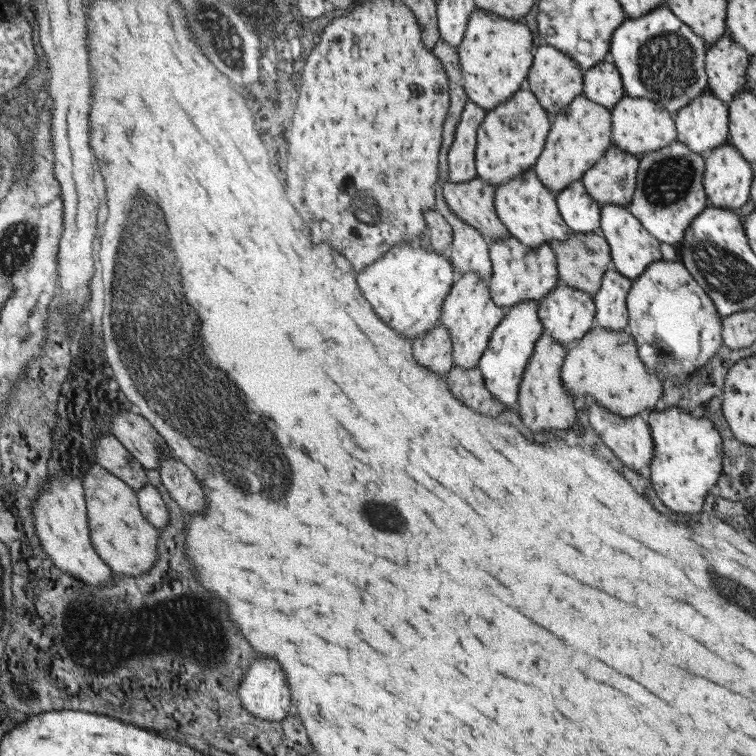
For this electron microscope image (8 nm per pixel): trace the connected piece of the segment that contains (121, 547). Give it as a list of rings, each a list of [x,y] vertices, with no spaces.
[[[98,463],[88,467],[82,480],[88,516],[90,540],[98,556],[117,574],[138,577],[148,573],[156,560],[160,532],[139,510],[139,500],[130,485],[110,474]]]

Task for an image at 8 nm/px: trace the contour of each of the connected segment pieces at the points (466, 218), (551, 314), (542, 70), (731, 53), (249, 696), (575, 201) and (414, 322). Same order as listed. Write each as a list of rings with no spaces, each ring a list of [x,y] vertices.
[[[478,176],[464,182],[446,180],[442,186],[442,195],[450,209],[463,222],[474,225],[488,242],[510,237],[508,229],[498,219],[494,208],[497,187]]]
[[[559,282],[540,301],[538,317],[546,333],[570,347],[596,325],[593,295]]]
[[[540,46],[533,56],[526,87],[530,86],[530,91],[538,97],[540,105],[544,106],[548,114],[555,116],[563,113],[574,97],[583,94],[584,70],[580,68],[578,61],[570,58],[566,53],[556,50],[553,46]]]
[[[729,34],[707,46],[707,89],[724,101],[726,106],[740,89],[747,86],[747,70],[751,57]]]
[[[256,660],[242,684],[238,684],[242,706],[268,722],[282,722],[290,712],[290,690],[274,660]]]
[[[581,180],[561,190],[556,202],[564,222],[574,233],[599,231],[601,206],[586,192]]]
[[[417,243],[394,245],[382,258],[362,269],[356,278],[376,315],[410,340],[424,335],[439,323],[444,298],[456,279],[454,265],[447,253],[426,250]]]

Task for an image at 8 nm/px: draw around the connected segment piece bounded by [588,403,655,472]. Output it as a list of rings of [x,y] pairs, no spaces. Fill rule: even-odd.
[[[598,403],[589,406],[590,425],[608,448],[614,451],[614,455],[633,471],[638,471],[646,465],[650,465],[654,456],[654,440],[649,423],[646,423],[639,415],[623,417],[602,407]]]

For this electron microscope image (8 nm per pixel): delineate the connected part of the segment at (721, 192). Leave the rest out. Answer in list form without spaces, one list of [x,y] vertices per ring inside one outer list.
[[[729,141],[703,155],[705,162],[703,185],[708,199],[707,206],[740,211],[750,199],[754,164],[746,161],[742,153]]]

